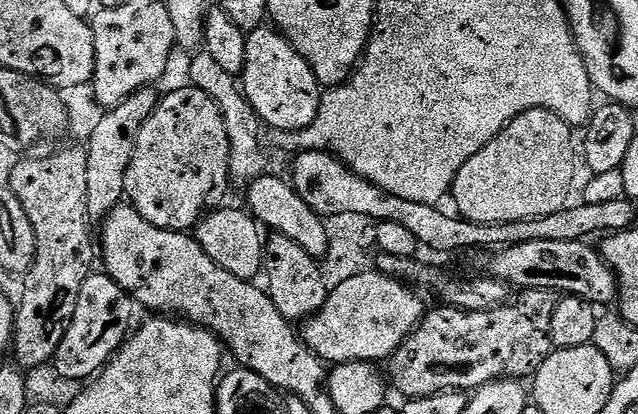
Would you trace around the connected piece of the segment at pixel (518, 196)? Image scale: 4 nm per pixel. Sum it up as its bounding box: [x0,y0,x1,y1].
[450,109,578,223]

